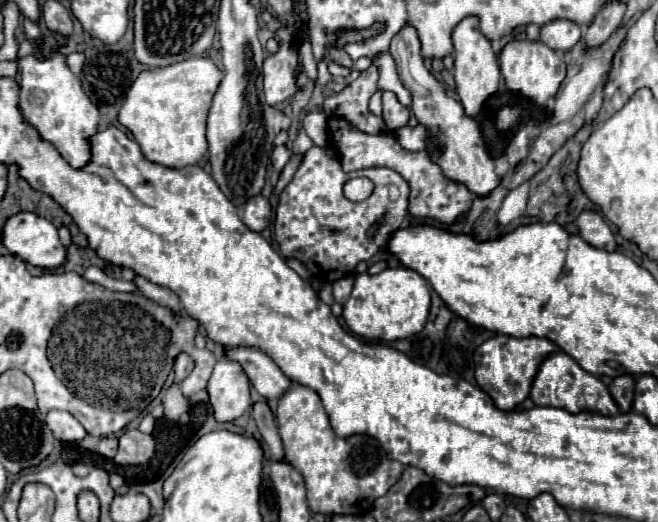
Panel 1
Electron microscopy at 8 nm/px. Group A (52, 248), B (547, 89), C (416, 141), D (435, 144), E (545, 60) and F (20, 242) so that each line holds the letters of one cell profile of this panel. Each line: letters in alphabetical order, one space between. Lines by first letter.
A F
B E
C
D

